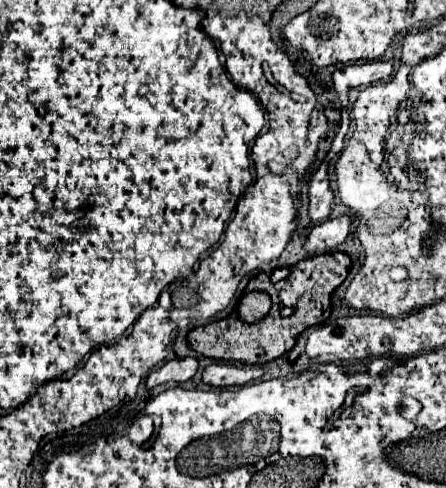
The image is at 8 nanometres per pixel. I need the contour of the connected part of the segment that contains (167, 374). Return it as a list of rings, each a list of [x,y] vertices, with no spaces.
[[[192,356],[180,358],[180,360],[170,360],[164,366],[160,366],[158,370],[152,370],[148,380],[146,380],[146,388],[154,388],[158,384],[164,382],[184,382],[190,380],[196,374],[198,362]]]

